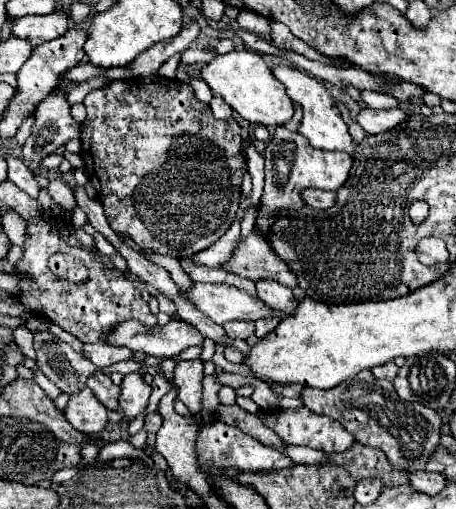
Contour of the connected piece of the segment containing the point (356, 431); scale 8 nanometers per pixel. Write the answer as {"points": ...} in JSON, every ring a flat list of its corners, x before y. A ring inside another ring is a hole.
{"points":[[362,370,356,378,350,378,330,390,304,388,302,402,314,414,326,414,336,418,358,442,380,448,394,470,414,474,426,468,440,440,440,416,436,410,422,402,404,402,392,382,376,380,370,370]]}

